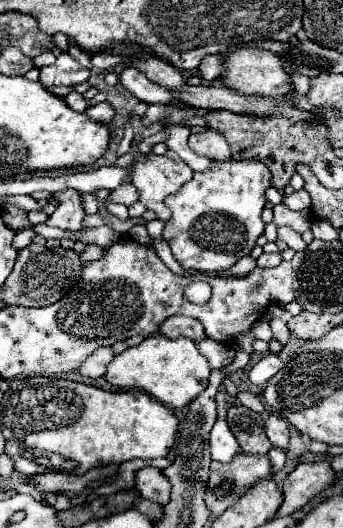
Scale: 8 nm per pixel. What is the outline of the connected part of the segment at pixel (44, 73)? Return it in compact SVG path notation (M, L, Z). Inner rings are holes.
M61 53L57 57L57 61L49 67L41 67L39 69L39 83L45 89L51 87L73 87L79 83L85 83L89 79L89 69L83 69L69 53Z

